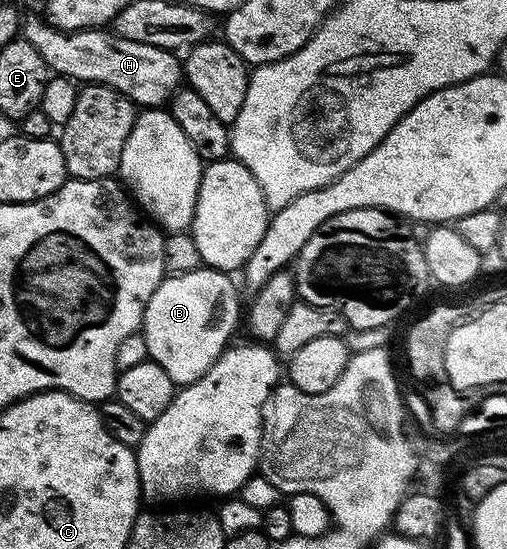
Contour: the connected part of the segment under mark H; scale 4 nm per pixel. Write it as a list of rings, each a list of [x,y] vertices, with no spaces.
[[[37,16],[23,21],[22,38],[42,54],[42,62],[46,62],[49,73],[66,76],[81,85],[105,84],[145,109],[167,105],[179,91],[184,80],[184,66],[173,49],[130,42],[130,38],[122,38],[115,30],[104,28],[63,32]]]

